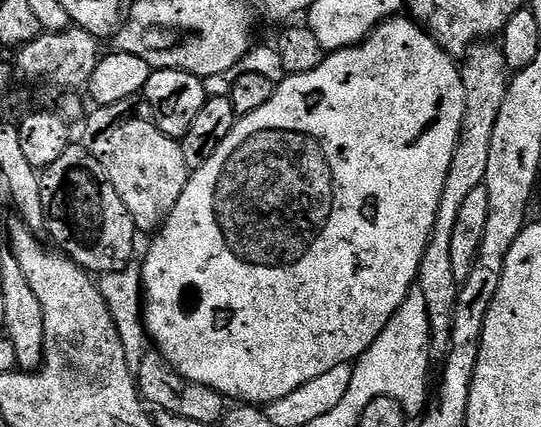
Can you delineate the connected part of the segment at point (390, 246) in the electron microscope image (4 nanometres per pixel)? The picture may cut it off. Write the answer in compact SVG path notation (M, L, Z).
M408 17L385 19L358 46L325 54L324 60L318 65L318 69L301 75L288 75L282 82L275 84L270 101L266 101L266 105L262 105L262 109L254 109L254 113L239 116L230 137L226 137L226 141L222 141L222 145L218 145L218 153L214 153L214 157L210 157L210 161L206 161L206 165L202 165L202 169L189 174L186 189L182 189L182 197L178 197L178 205L174 205L168 220L159 231L155 232L153 239L156 240L149 245L148 252L145 253L144 259L142 258L143 325L147 328L147 338L153 344L156 342L155 350L158 354L183 379L189 379L198 385L206 385L210 389L214 389L219 395L223 395L225 400L235 401L240 405L269 405L280 398L290 396L290 393L294 393L296 389L301 389L307 382L322 377L324 373L328 373L335 366L355 363L362 353L366 353L366 349L370 349L370 345L374 345L378 333L382 333L382 329L386 329L390 317L394 317L394 313L398 313L398 305L402 305L402 301L406 301L408 292L417 282L422 257L426 253L426 245L432 236L434 221L438 217L438 205L442 201L442 189L446 189L446 173L450 173L450 163L454 161L454 149L458 145L465 105L466 89L462 85L457 60L445 53L417 23Z

